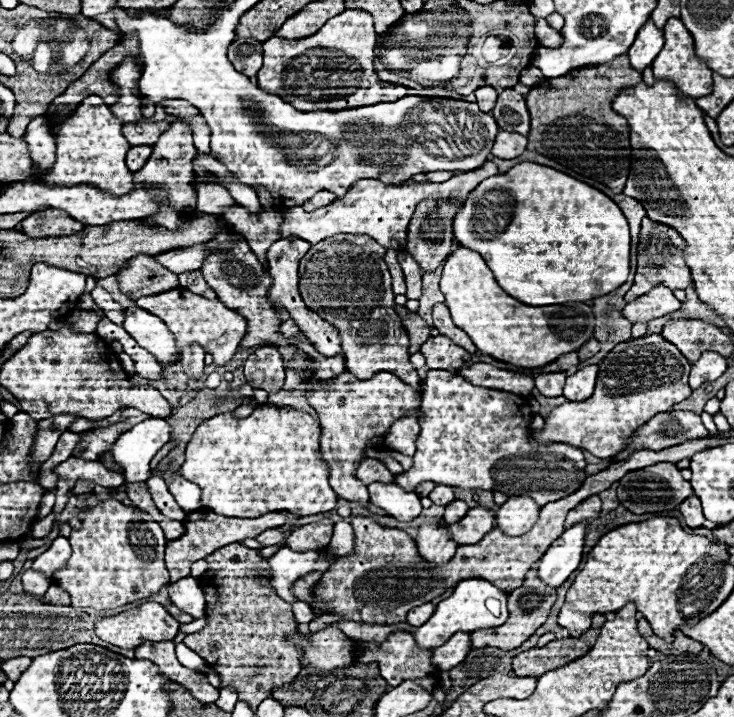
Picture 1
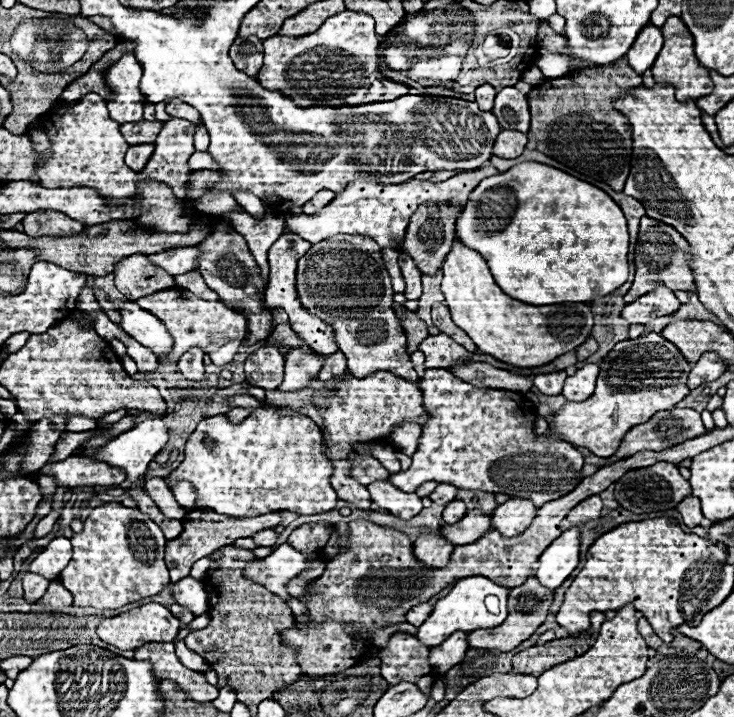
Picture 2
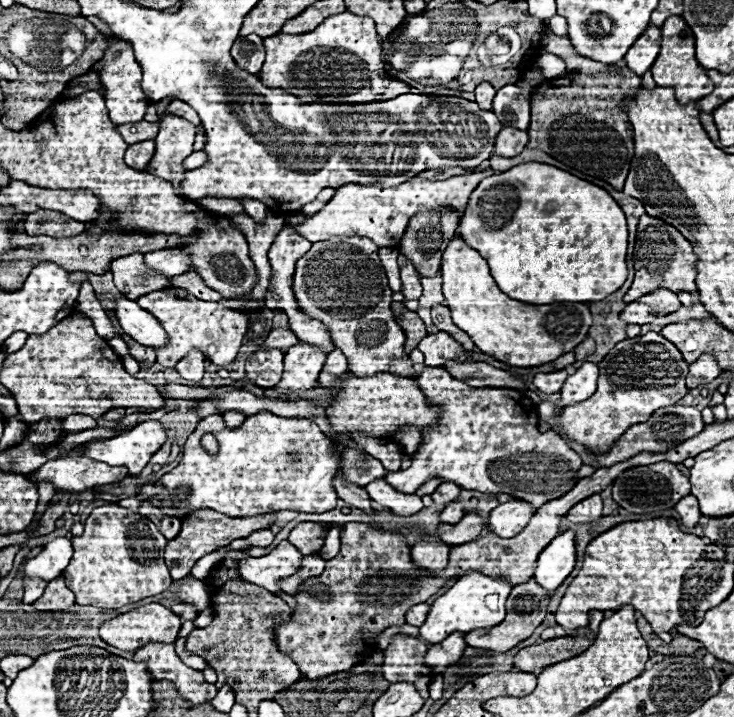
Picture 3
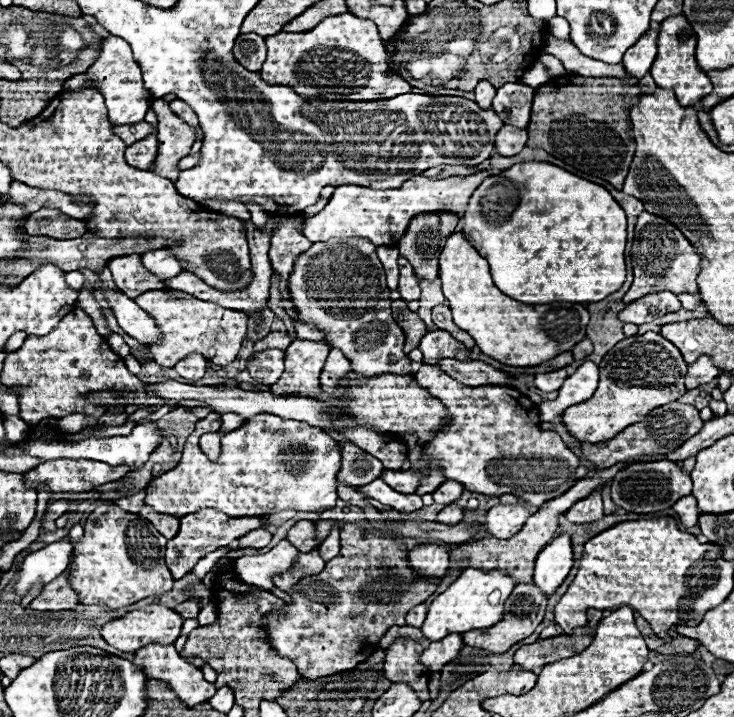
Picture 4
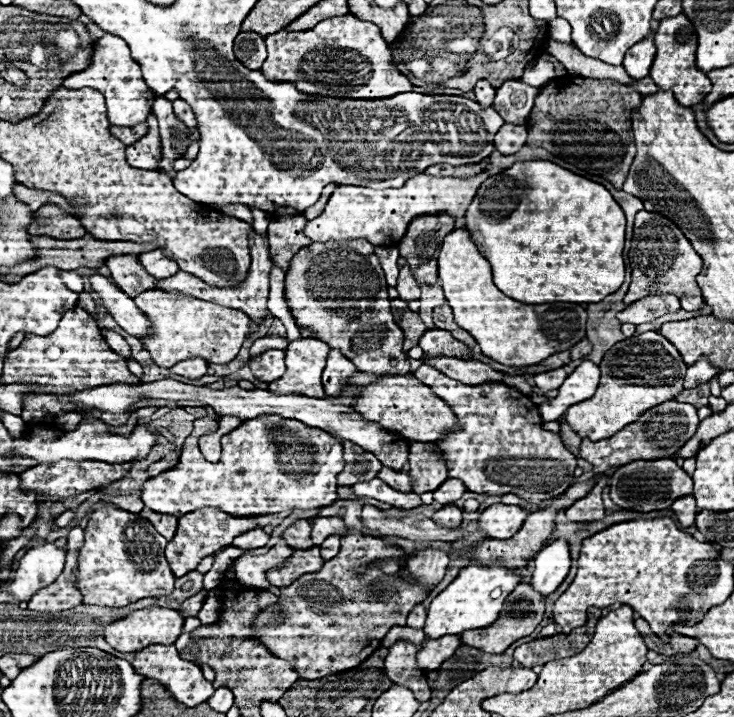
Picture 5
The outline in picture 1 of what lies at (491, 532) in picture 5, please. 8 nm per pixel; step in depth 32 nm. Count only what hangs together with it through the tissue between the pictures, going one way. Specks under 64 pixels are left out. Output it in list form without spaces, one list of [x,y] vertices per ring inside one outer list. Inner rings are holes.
[[[512,496],[496,512],[496,526],[508,536],[524,536],[540,516],[540,508],[530,496]]]

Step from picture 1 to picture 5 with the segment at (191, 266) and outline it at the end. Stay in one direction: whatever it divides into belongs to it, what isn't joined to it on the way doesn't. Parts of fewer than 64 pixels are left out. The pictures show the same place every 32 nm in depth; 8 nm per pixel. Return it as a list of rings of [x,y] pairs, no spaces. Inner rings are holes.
[[[160,250],[144,252],[144,254],[140,254],[138,258],[140,258],[140,264],[142,264],[154,278],[158,278],[158,280],[170,278],[172,274],[180,272],[178,264],[176,264],[172,258],[168,258],[164,252],[160,252]]]

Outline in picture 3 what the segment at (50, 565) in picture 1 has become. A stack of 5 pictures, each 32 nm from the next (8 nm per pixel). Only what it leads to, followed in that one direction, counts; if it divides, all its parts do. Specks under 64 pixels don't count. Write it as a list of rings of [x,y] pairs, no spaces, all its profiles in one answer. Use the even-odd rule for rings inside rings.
[[[56,538],[50,544],[46,544],[38,556],[26,560],[22,574],[28,578],[38,576],[38,578],[50,582],[64,572],[70,558],[72,558],[70,538]]]

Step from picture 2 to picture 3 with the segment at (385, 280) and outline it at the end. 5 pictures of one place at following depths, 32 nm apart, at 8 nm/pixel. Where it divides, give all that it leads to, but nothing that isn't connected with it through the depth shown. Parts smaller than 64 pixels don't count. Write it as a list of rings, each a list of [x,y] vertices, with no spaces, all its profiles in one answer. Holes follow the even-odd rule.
[[[336,236],[312,244],[312,248],[296,262],[294,294],[308,316],[328,326],[336,348],[346,354],[354,376],[364,378],[388,370],[404,378],[416,378],[412,360],[404,352],[404,330],[390,310],[392,290],[388,286],[388,276],[380,264],[378,246],[372,240],[362,236]]]

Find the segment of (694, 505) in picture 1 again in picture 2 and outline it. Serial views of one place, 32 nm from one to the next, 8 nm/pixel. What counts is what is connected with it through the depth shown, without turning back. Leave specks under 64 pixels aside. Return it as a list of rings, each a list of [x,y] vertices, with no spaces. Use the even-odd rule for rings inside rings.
[[[688,496],[684,498],[684,502],[680,502],[680,506],[676,506],[676,510],[682,514],[684,518],[684,524],[688,528],[694,528],[694,526],[700,526],[704,516],[702,516],[702,510],[700,510],[700,500],[696,496]]]

